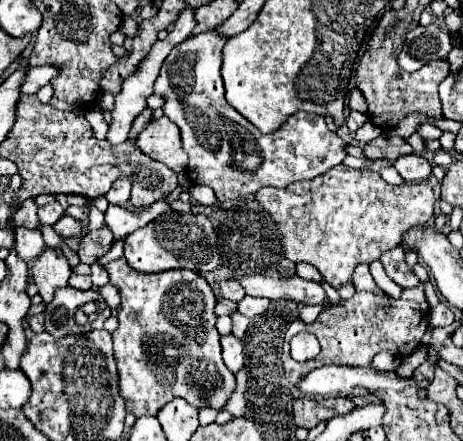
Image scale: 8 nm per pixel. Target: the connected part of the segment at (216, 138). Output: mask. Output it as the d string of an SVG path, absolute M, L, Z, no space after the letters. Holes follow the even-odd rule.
M216 31L200 33L176 45L164 59L160 75L154 83L154 93L164 97L164 115L180 127L184 135L184 151L190 161L186 175L194 185L208 185L214 189L218 201L248 197L260 187L286 187L302 179L314 179L344 161L344 141L328 131L324 117L316 113L294 113L274 133L258 133L238 111L224 99L224 85L220 77L222 47L226 39ZM252 155L266 159L266 167L250 163Z

